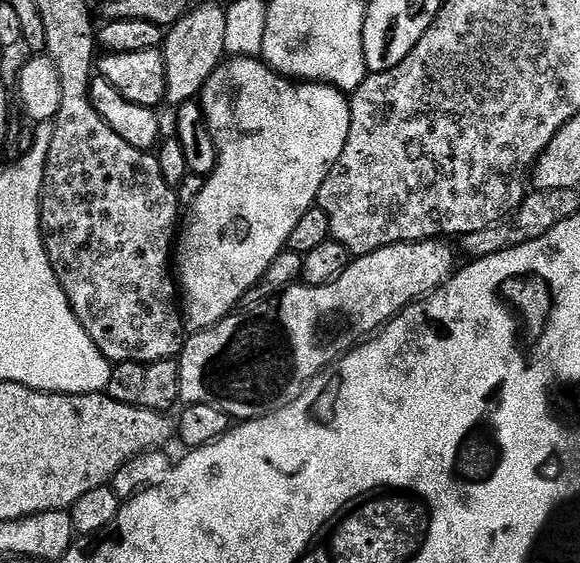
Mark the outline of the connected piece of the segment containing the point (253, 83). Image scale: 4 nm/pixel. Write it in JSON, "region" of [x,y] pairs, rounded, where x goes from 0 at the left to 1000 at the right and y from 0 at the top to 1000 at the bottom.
{"region":[[[402,101],[388,108],[366,130],[362,142],[352,151],[348,162],[348,187],[352,204],[359,215],[359,226],[366,236],[366,247],[372,258],[374,282],[372,295],[366,307],[357,311],[348,341],[328,361],[326,377],[314,394],[314,407],[307,416],[307,435],[300,444],[300,480],[307,488],[307,508],[314,517],[314,563],[317,577],[326,588],[360,586],[372,579],[381,568],[391,565],[416,542],[421,520],[433,517],[447,501],[450,490],[472,469],[478,455],[490,449],[500,416],[514,400],[514,391],[528,384],[528,377],[536,366],[547,364],[552,336],[583,277],[597,263],[597,249],[603,242],[603,213],[607,211],[607,185],[602,169],[595,162],[583,160],[576,153],[567,153],[564,146],[528,146],[522,142],[505,144],[490,137],[488,131],[476,130],[460,110],[447,101]]]}

